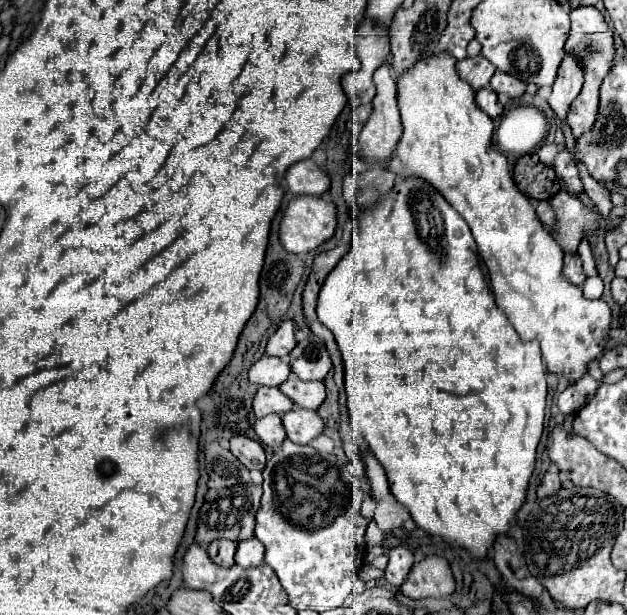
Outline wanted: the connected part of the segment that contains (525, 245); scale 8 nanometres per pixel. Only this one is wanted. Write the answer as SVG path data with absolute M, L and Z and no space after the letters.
M441 52L433 54L431 58L423 58L419 64L415 64L415 68L397 74L397 106L401 114L403 134L395 146L395 154L383 164L383 168L401 176L421 176L433 184L465 218L473 232L477 252L487 266L497 306L507 314L523 340L533 340L537 334L541 334L541 352L549 372L577 382L583 374L587 374L587 364L599 358L599 354L605 350L611 310L601 298L583 298L581 288L571 286L561 276L563 250L539 224L529 198L517 190L507 158L491 144L493 122L477 106L475 90L471 84L461 80L455 64L457 60L451 58L451 54Z

